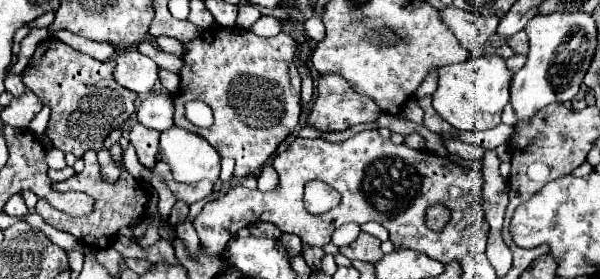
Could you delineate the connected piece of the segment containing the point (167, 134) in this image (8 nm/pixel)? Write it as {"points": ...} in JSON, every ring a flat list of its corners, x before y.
{"points":[[176,125,162,131,160,153,162,161,172,167,172,175,180,183,194,183,202,179,208,179,212,183,218,181,220,155,196,133,190,133]]}

